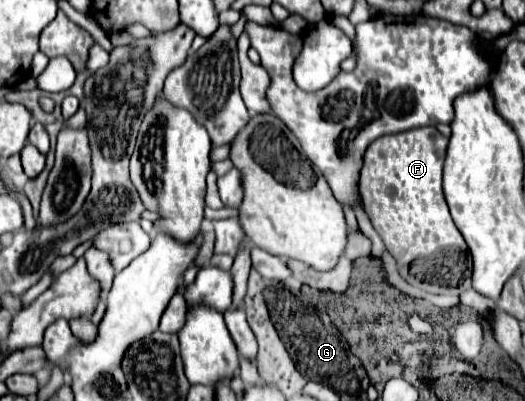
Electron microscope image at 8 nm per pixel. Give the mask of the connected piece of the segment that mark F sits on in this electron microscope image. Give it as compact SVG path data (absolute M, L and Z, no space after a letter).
M423 126L381 136L369 144L363 156L359 178L363 206L403 278L409 278L409 264L417 258L437 254L451 246L467 250L441 190L447 142L449 140L437 132L435 126Z

